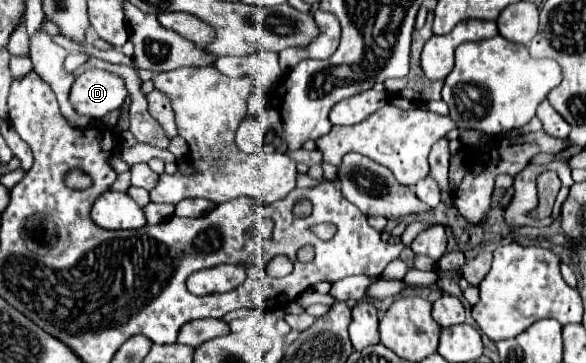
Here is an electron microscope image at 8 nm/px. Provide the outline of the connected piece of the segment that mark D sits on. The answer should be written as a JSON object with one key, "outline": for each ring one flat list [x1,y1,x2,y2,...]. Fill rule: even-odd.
{"outline":[[87,70,73,82,69,102,77,114,99,120,117,110,125,96,127,88,119,76,105,70]]}

